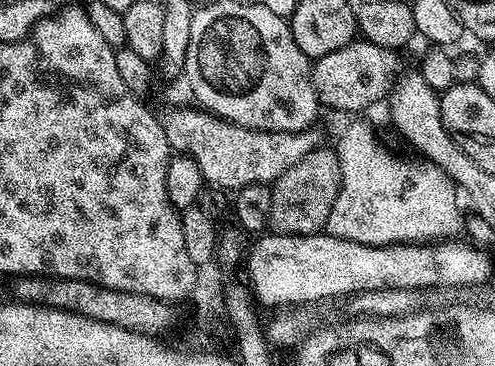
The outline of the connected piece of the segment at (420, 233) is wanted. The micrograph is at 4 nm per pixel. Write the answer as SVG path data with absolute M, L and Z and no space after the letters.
M354 122L336 145L340 160L340 192L326 221L325 233L365 246L426 244L454 236L462 226L458 186L425 160L409 162L393 154L366 122Z

